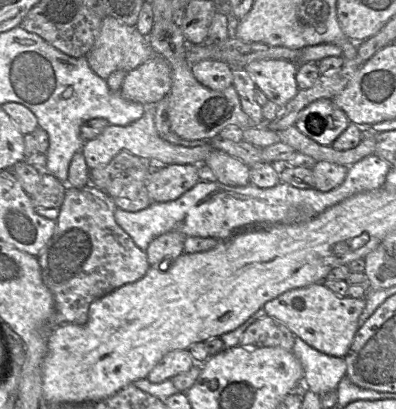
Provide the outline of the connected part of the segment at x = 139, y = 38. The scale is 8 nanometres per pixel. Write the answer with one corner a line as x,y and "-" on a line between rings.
112,16
102,18
99,34
85,56
91,70
106,80
116,70
129,72
154,57
156,53
148,39
141,35
136,27
122,23

